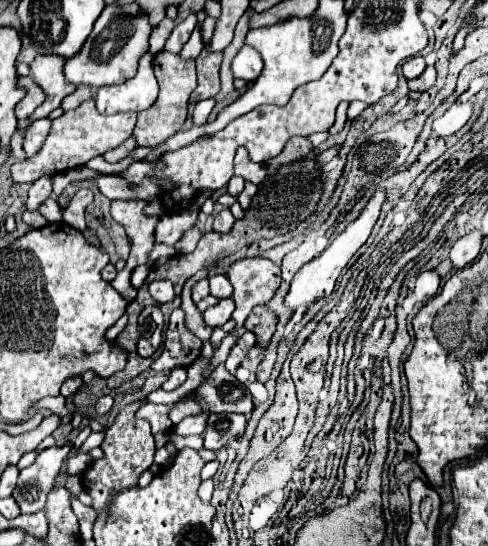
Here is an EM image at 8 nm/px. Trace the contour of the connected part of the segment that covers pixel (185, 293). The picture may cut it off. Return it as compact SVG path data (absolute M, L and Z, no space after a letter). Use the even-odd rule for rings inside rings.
M202 269L198 271L186 284L184 284L184 288L182 288L182 294L180 294L180 298L182 298L182 310L184 310L184 324L186 324L186 328L192 332L192 334L196 334L200 340L208 340L210 338L210 334L212 334L212 328L210 326L206 326L204 324L204 320L202 320L202 314L198 312L198 308L196 308L196 304L192 302L192 286L196 284L196 282L200 282L200 280L208 277L209 270Z

